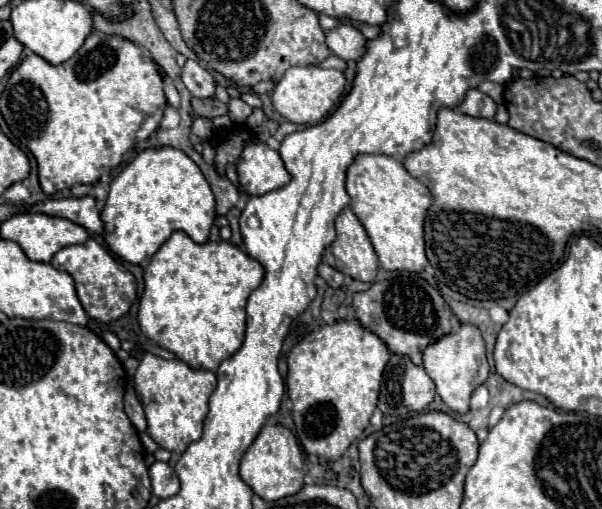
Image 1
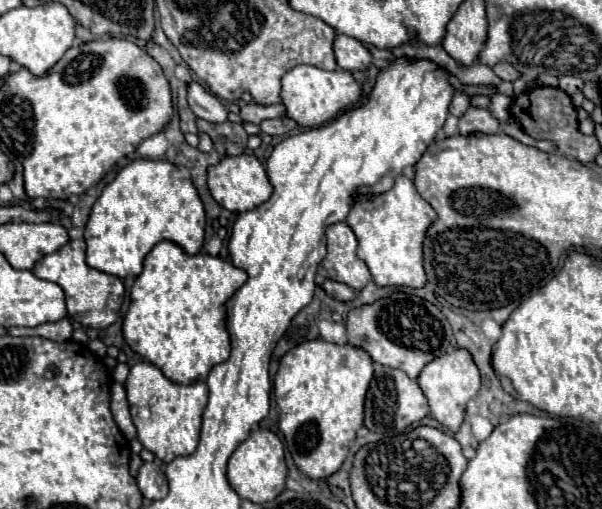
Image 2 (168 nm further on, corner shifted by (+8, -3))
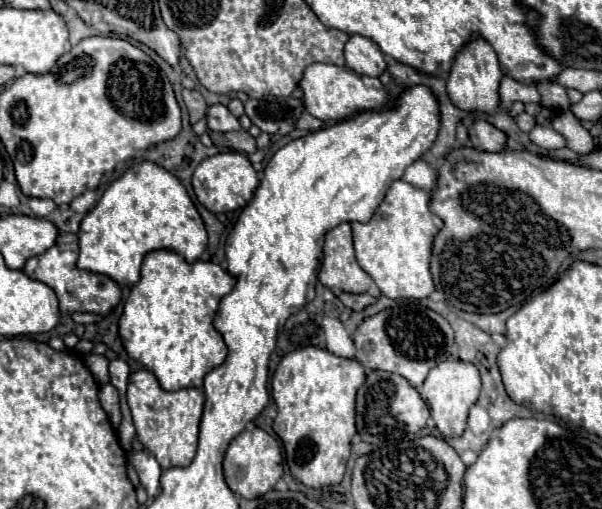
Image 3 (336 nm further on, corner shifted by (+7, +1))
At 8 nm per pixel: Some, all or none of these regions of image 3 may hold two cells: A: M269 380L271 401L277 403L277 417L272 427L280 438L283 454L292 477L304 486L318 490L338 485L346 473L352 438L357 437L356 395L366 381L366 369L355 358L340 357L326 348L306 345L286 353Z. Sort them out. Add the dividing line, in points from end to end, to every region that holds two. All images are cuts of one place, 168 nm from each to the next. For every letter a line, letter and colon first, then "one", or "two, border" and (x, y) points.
A: one

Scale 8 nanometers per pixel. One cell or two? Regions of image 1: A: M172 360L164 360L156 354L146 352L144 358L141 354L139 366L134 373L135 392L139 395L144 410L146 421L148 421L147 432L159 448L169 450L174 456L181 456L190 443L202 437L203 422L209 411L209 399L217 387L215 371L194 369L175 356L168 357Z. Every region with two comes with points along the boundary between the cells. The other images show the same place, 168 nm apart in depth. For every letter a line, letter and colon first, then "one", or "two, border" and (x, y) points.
A: one

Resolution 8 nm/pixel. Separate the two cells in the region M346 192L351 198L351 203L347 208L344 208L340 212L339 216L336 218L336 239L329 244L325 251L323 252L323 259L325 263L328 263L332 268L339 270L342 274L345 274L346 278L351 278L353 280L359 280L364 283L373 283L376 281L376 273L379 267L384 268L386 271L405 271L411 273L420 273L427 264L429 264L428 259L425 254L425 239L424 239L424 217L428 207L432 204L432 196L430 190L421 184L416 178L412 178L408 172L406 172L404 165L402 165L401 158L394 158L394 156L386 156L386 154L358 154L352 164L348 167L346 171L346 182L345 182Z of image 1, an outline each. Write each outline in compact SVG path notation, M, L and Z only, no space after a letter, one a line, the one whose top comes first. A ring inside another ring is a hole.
M358 154L346 171L345 188L351 198L349 205L376 251L379 267L386 271L420 273L429 264L425 254L424 217L433 201L430 190L406 172L401 158L386 154Z
M350 207L344 208L335 221L336 239L323 252L323 259L346 278L364 283L376 281L379 259L370 238Z

